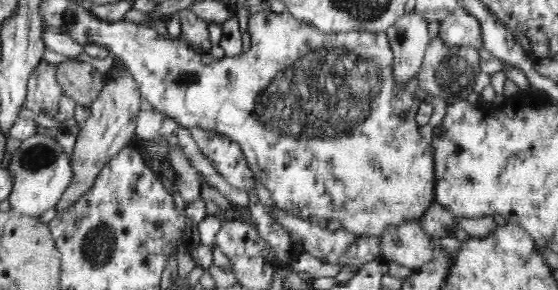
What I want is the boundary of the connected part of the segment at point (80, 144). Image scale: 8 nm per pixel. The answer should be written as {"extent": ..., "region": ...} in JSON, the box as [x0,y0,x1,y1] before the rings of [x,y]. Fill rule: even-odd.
{"extent":[54,64,145,213],"region":[[[118,64],[115,76],[108,85],[105,85],[98,99],[90,106],[91,114],[76,135],[68,161],[69,167],[72,168],[72,177],[60,201],[54,205],[57,213],[71,208],[94,185],[100,171],[112,157],[120,153],[134,139],[138,114],[143,106],[145,104],[137,89],[137,84],[129,75],[126,67]]]}

